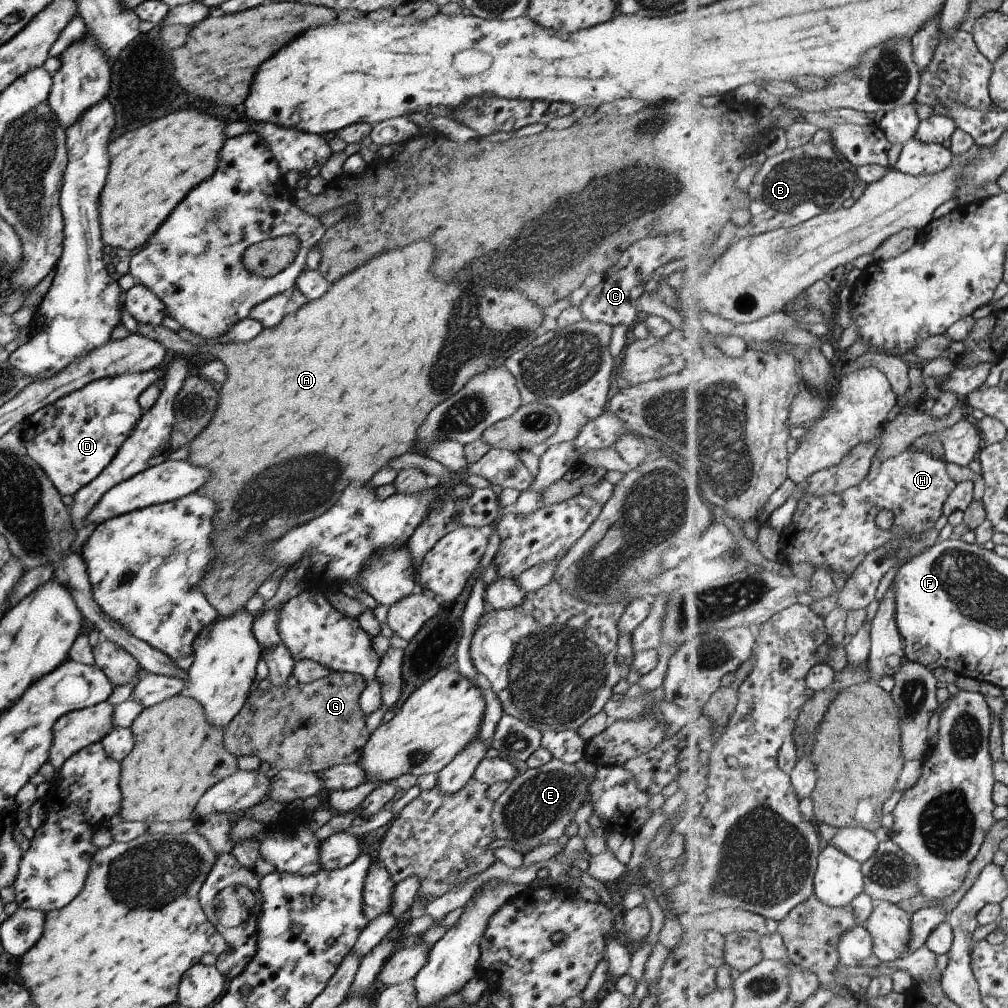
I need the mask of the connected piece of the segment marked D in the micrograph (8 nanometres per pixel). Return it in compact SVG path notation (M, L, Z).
M155 369L97 379L45 405L45 420L41 408L21 422L26 453L60 495L74 495L108 465L143 413L137 397L159 377Z

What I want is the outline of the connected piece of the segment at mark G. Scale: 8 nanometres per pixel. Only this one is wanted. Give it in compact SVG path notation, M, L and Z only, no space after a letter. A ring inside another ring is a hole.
M329 670L326 677L294 687L283 685L279 688L248 692L239 712L224 726L222 743L227 752L239 758L243 755L256 756L260 762L277 765L278 769L296 769L300 773L320 773L338 764L358 764L360 752L370 733L364 723L364 714L359 708L358 698L365 688L364 678L358 674Z

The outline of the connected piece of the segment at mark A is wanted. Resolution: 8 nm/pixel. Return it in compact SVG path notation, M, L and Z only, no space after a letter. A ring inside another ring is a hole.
M415 242L415 244L409 244L405 248L375 256L373 260L363 263L363 266L358 266L336 280L319 300L308 300L305 306L297 309L297 312L285 315L279 326L262 328L261 332L249 342L223 344L215 342L214 345L196 347L188 341L181 340L176 332L161 324L154 327L150 324L137 324L139 335L159 342L166 350L173 350L184 357L190 357L197 352L208 352L219 359L227 368L227 378L225 378L223 384L219 385L221 388L217 392L217 408L213 412L213 418L201 430L201 434L186 445L188 456L185 459L194 467L207 468L211 472L211 478L206 480L199 488L196 488L193 493L209 498L217 506L217 510L214 510L212 516L213 532L210 534L210 545L215 550L215 558L211 559L208 564L206 575L200 582L200 591L203 593L205 600L216 610L219 618L228 617L237 609L244 608L245 602L256 593L258 586L278 567L275 563L268 561L268 558L264 555L266 547L278 541L289 529L323 514L341 496L343 488L348 484L356 483L363 487L381 466L387 465L396 456L411 451L418 428L435 405L454 395L467 382L467 379L474 374L491 367L503 365L504 360L507 360L511 354L517 352L523 346L527 346L536 337L535 329L539 327L543 314L540 309L531 304L530 299L524 293L515 292L515 289L505 290L501 287L463 290L457 284L443 284L443 282L429 276L431 260L433 260L433 250L431 250L429 242ZM295 494L297 494L297 498L293 500L293 504L285 504L285 498L295 496Z

